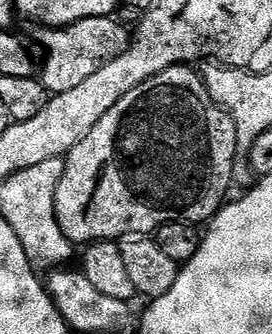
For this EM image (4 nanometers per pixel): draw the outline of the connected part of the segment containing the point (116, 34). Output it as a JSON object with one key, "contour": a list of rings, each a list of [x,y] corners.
{"contour":[[[113,16],[80,19],[74,25],[65,25],[63,29],[39,28],[38,45],[46,58],[40,61],[40,80],[49,93],[72,91],[72,87],[80,87],[88,75],[96,75],[100,67],[115,61],[129,47],[131,30],[125,29]]]}

